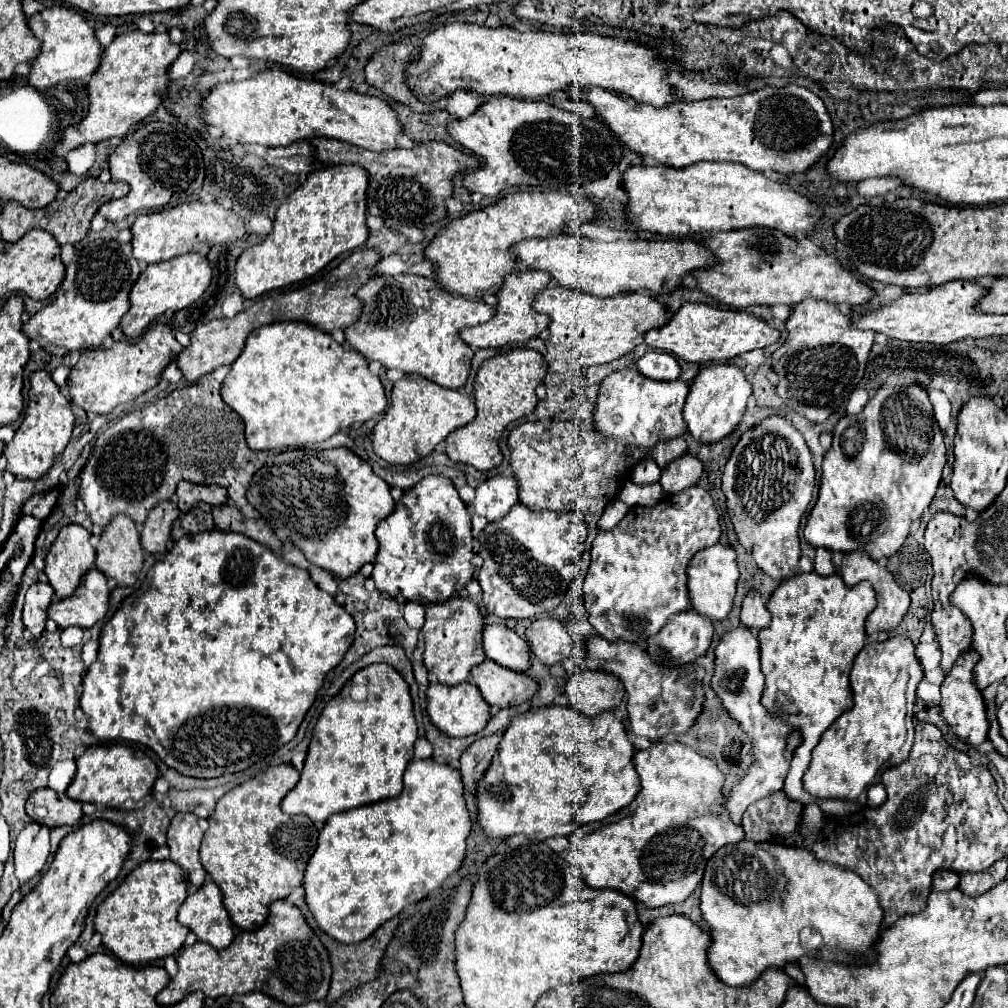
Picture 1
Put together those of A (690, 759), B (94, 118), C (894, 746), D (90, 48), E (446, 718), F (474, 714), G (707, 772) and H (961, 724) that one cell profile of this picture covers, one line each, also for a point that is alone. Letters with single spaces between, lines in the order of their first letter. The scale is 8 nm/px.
A G
B
C
D
E F
H

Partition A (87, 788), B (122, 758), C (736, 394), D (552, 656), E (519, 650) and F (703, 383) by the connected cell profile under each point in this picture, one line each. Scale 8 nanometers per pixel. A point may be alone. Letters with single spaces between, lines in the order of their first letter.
A B
C F
D
E

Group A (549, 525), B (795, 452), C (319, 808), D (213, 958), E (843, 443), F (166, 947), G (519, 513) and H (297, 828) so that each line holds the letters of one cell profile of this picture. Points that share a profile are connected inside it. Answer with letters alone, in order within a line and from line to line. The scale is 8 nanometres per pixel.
A G
B
C
D
E
F
H

